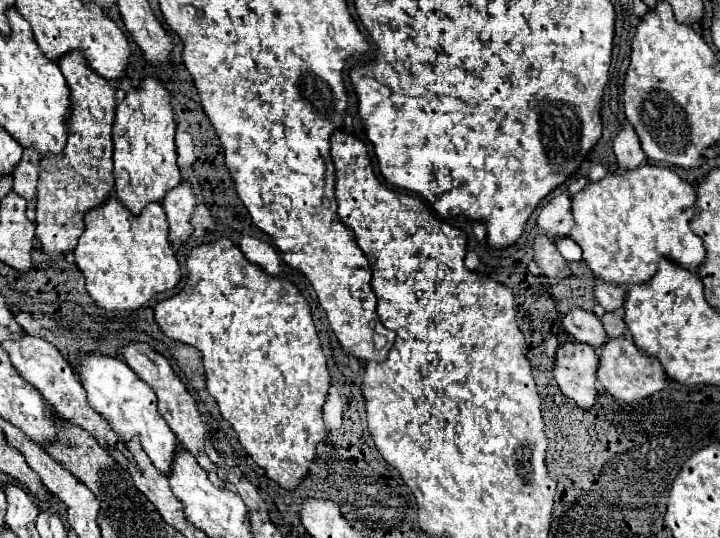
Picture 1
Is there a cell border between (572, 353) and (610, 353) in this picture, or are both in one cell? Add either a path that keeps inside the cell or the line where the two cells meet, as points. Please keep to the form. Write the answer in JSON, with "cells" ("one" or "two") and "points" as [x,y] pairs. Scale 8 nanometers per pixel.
{"cells":"two","points":[[596,349],[597,354],[600,358],[600,366],[597,374],[598,383],[601,387],[602,392]]}

